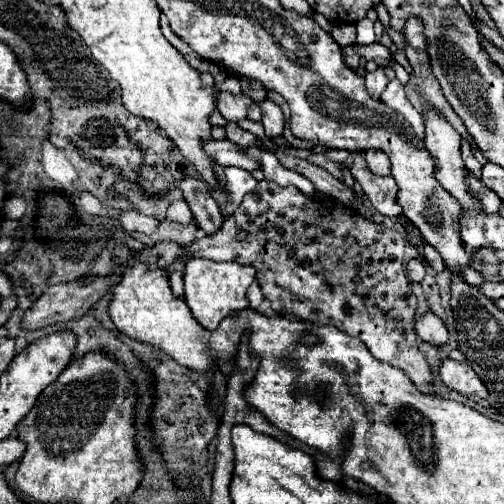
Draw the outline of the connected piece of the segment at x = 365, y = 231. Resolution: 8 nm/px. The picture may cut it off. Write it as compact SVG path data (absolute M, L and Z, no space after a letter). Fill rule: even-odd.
M268 182L266 190L246 194L236 214L226 218L216 234L194 240L188 246L178 246L172 240L158 242L152 248L140 250L136 254L136 260L144 262L150 270L166 270L178 258L208 258L216 262L238 262L254 266L258 272L258 284L264 296L270 300L274 312L284 314L286 318L336 326L344 334L358 336L374 358L404 370L420 392L430 394L432 370L422 352L418 350L416 332L412 328L416 316L416 296L410 290L410 282L406 280L406 272L402 266L404 246L406 240L402 238L402 234L384 228L372 220L366 220L350 206L342 206L324 198L310 200L294 186L282 188L274 182ZM239 230L246 232L246 238L241 240L236 237Z

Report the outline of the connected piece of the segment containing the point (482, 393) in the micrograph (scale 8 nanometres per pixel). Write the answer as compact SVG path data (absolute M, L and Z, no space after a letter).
M446 358L440 366L440 378L450 390L462 396L478 396L478 398L488 396L486 386L478 378L478 374L472 370L472 366L468 366L466 362L454 362Z

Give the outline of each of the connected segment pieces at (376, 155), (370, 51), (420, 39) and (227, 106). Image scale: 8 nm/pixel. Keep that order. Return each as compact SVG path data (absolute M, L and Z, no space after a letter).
M366 150L366 162L370 172L378 176L390 176L390 160L384 152L380 150Z
M370 44L370 46L356 46L360 56L364 56L366 60L374 60L378 66L390 66L390 60L394 58L394 54L382 46L382 44Z
M410 16L406 26L404 26L404 36L406 42L416 48L416 50L426 50L426 36L424 36L424 24L420 18Z
M220 92L220 96L218 96L218 110L230 122L238 122L238 120L246 118L246 110L250 104L252 104L252 100L244 94Z

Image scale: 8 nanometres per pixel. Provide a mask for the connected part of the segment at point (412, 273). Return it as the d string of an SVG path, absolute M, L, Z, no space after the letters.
M416 258L408 262L408 276L410 276L412 282L422 282L424 274L426 274L424 262L420 262L420 260L416 260Z

